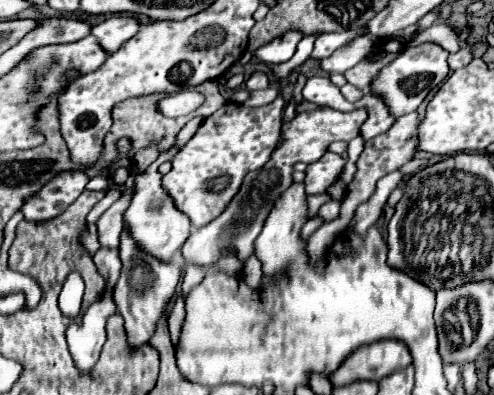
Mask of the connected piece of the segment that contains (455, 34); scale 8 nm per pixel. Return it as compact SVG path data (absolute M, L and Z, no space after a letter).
M434 23L431 27L425 29L422 34L418 34L417 37L406 42L404 45L414 47L425 42L434 42L434 44L440 44L450 54L454 54L460 48L460 42L458 40L460 40L460 30L458 28Z

